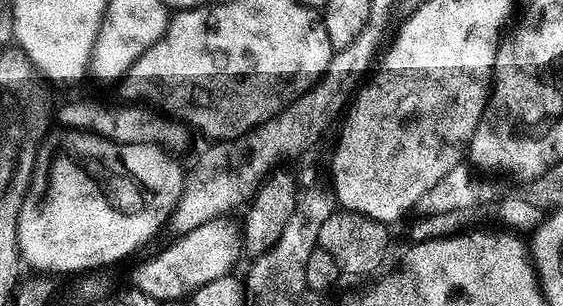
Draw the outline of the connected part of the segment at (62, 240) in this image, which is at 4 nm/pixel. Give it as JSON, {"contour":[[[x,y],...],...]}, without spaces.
{"contour":[[[52,128],[44,135],[44,141],[36,149],[36,163],[32,169],[32,179],[28,191],[24,193],[22,208],[18,212],[18,248],[20,257],[36,270],[49,270],[52,274],[76,274],[81,272],[96,272],[99,266],[108,266],[111,262],[120,262],[131,256],[135,250],[140,250],[159,230],[165,229],[173,208],[178,204],[184,187],[185,167],[180,167],[172,158],[167,158],[165,147],[157,146],[155,142],[115,142],[102,134],[94,134],[91,130],[75,130],[73,128]]]}

